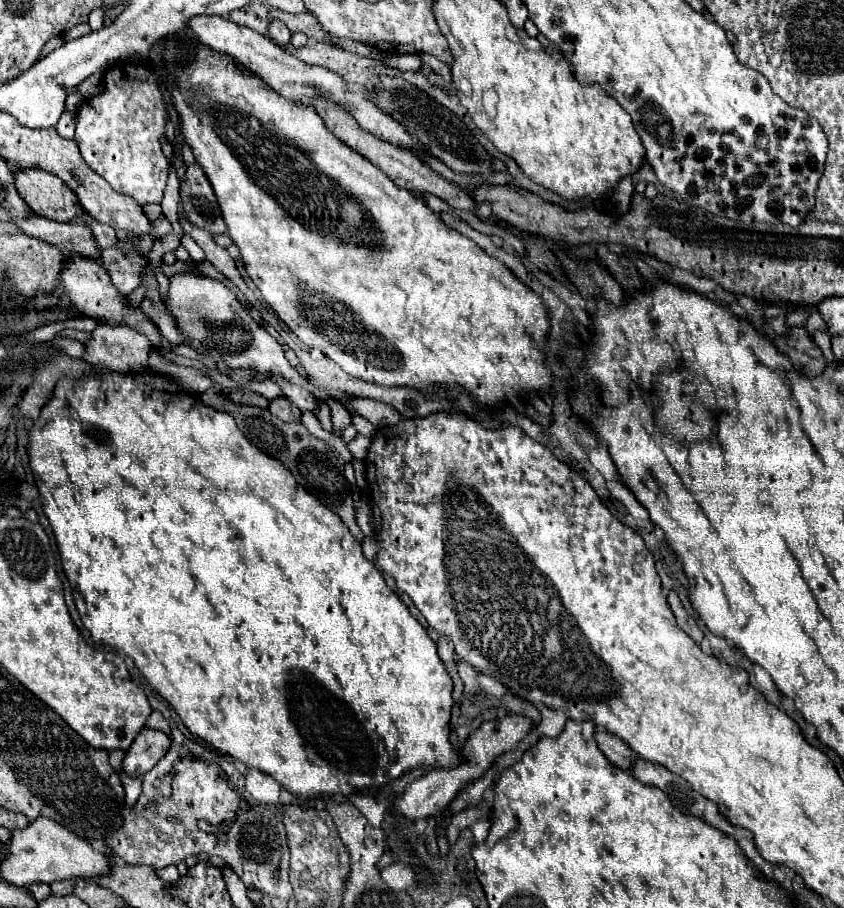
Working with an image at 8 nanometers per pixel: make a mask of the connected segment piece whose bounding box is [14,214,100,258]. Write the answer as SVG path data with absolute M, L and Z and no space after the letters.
M36 214L28 216L28 220L14 220L14 224L18 224L24 234L40 238L48 244L56 244L58 248L64 248L64 252L74 252L90 258L96 258L100 254L100 248L96 246L96 240L90 228L86 226L62 224L48 218L40 218Z

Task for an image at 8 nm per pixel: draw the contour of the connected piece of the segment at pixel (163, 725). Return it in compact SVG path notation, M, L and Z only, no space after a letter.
M153 711L150 718L146 721L146 727L152 729L158 729L165 732L171 739L171 731L166 719L158 712Z

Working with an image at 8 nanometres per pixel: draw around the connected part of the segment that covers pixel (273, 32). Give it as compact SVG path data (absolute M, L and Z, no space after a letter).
M272 20L270 22L270 38L276 44L288 44L290 42L290 32L288 28L282 24L282 20Z

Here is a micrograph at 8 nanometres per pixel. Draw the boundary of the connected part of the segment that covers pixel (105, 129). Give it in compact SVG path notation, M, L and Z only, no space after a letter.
M130 62L108 68L108 72L104 74L104 90L94 98L86 100L78 112L80 118L76 118L74 140L78 142L80 154L84 156L86 164L104 180L108 180L108 184L112 184L116 192L132 196L140 206L160 202L168 176L168 162L160 148L160 136L164 134L166 124L166 108L154 72L146 72L142 66L134 66Z

